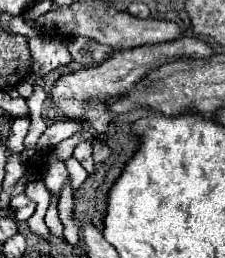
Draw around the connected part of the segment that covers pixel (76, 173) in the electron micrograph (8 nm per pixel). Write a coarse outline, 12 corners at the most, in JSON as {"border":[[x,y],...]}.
{"border":[[76,158],[66,162],[70,188],[76,192],[88,174]]}

